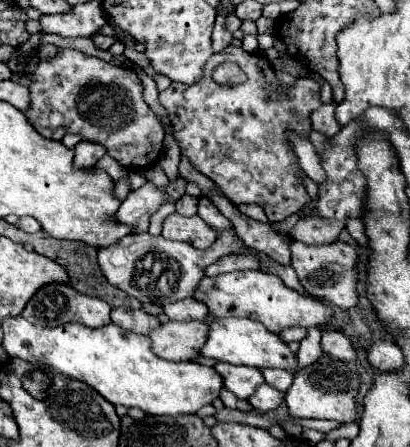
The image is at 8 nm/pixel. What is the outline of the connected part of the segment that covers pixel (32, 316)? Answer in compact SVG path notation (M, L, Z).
M49 284L49 286L41 288L29 300L29 304L25 306L21 316L27 318L35 326L47 326L47 328L61 326L61 324L67 324L67 322L79 322L79 324L89 326L89 328L101 328L101 326L111 322L109 312L111 312L111 308L109 308L109 304L105 304L105 300L77 294L69 284Z

